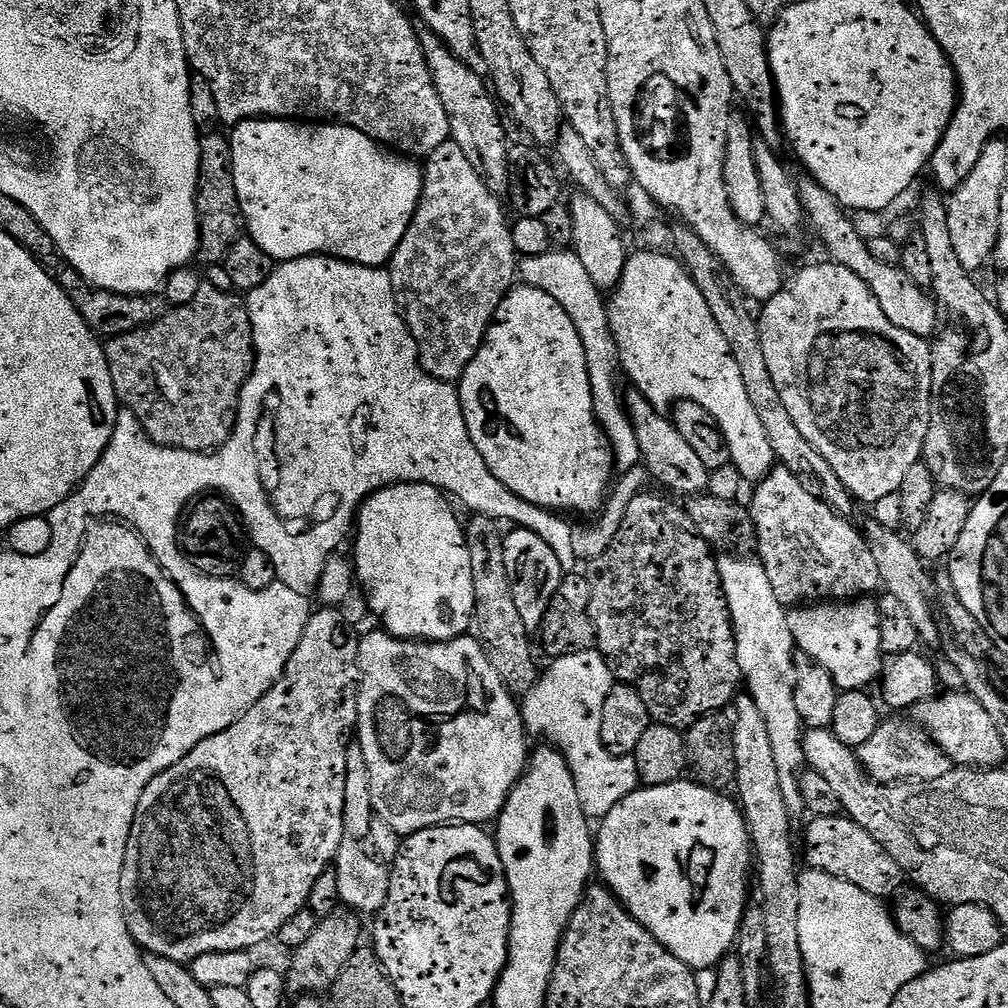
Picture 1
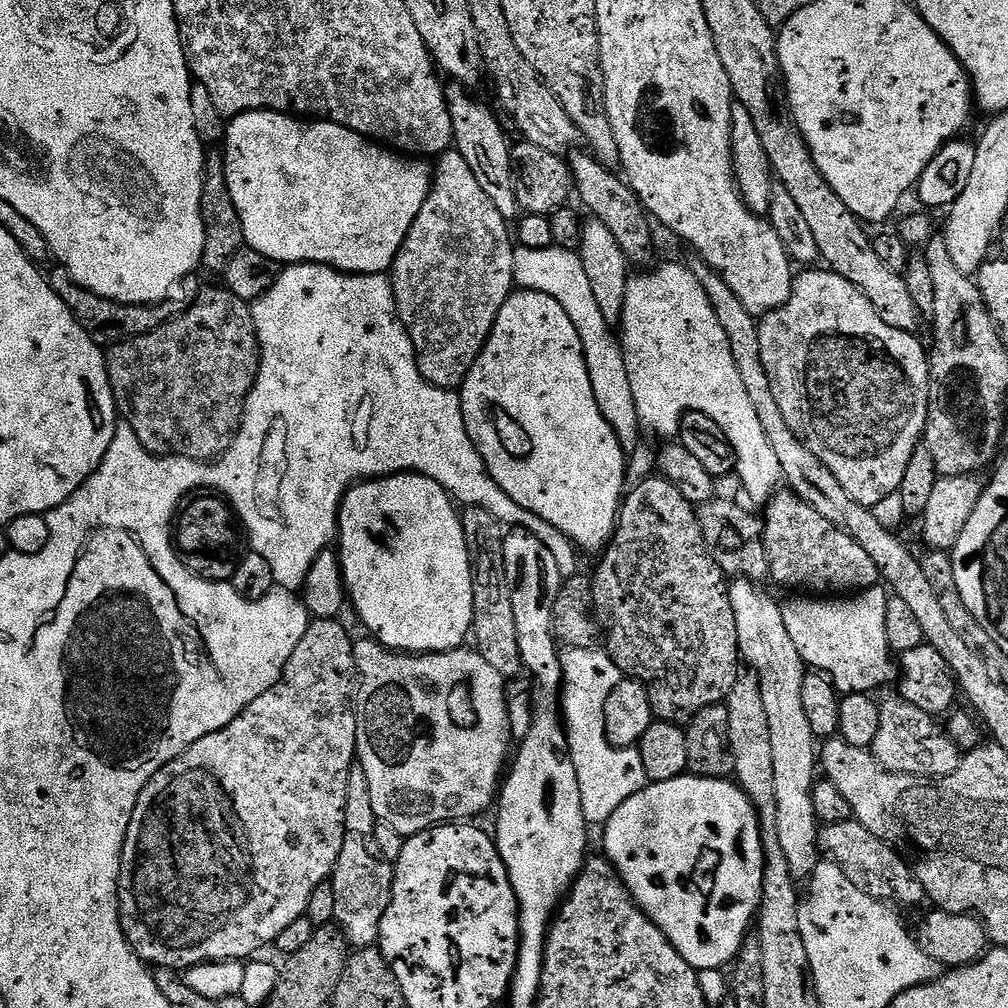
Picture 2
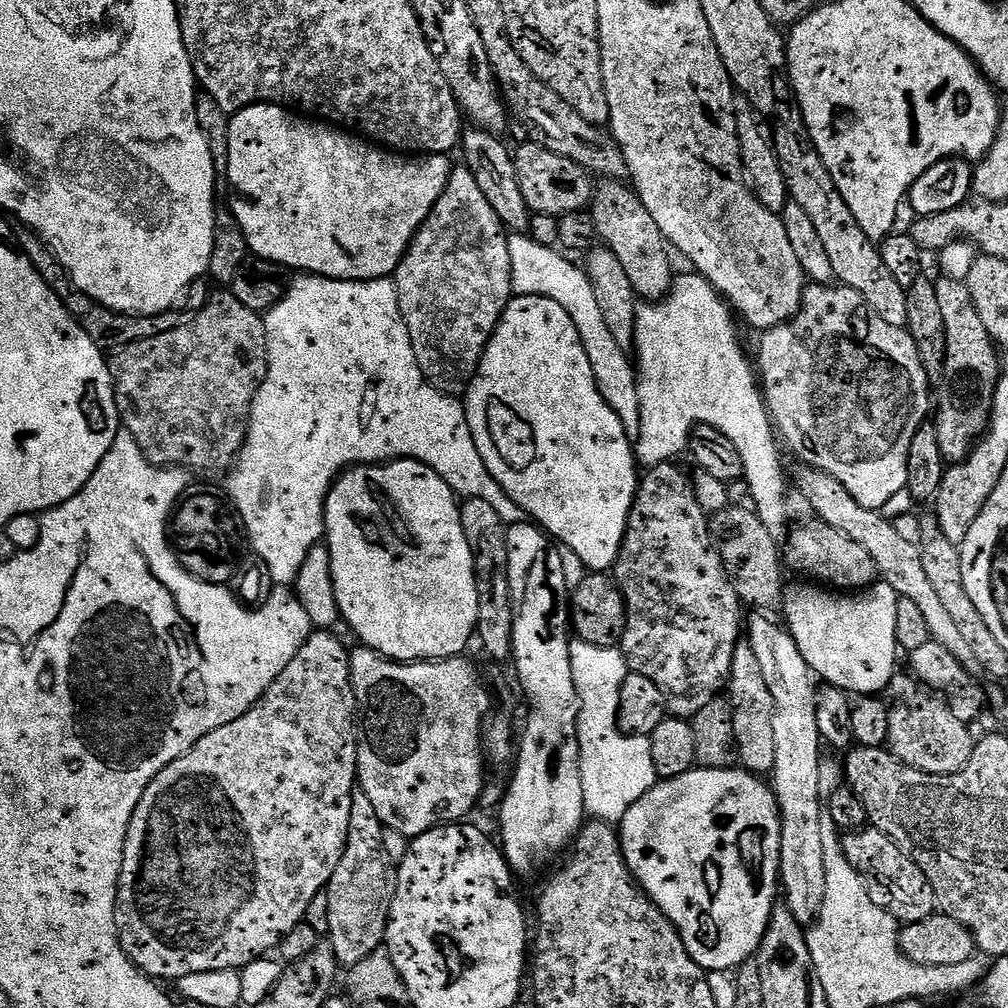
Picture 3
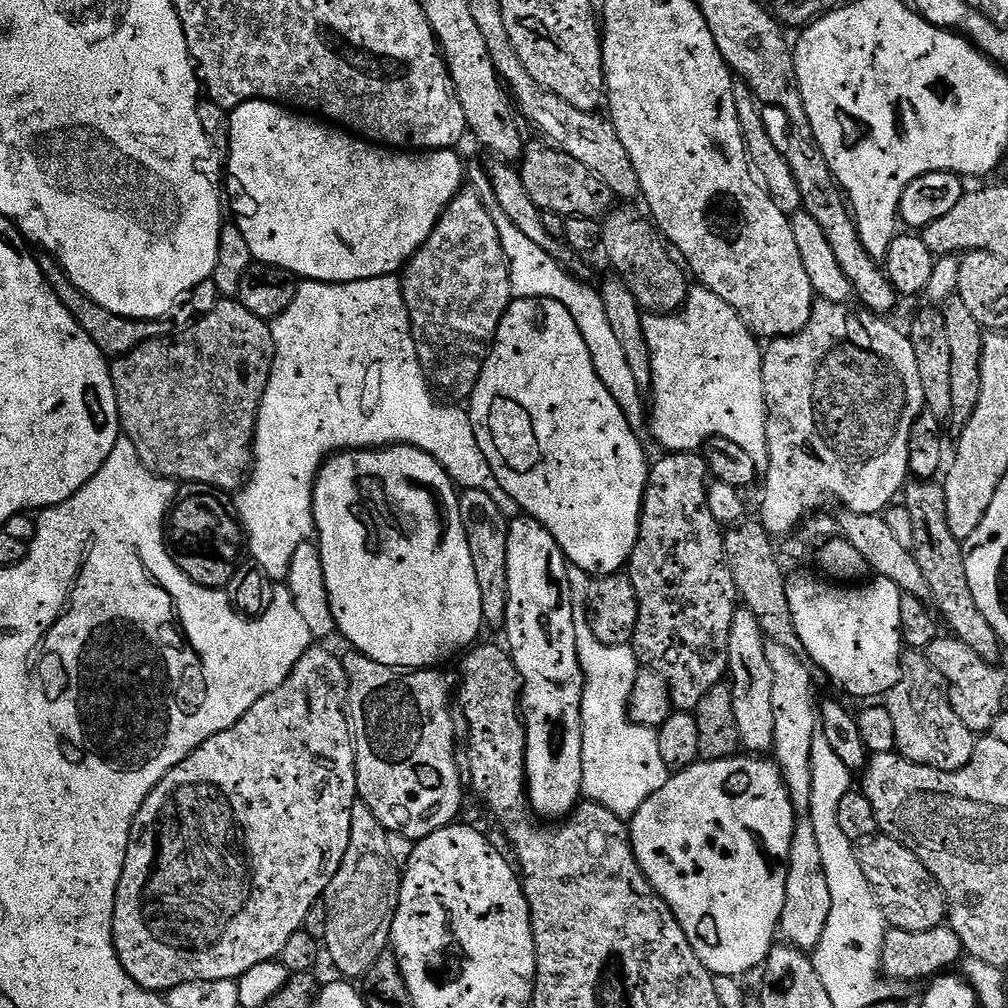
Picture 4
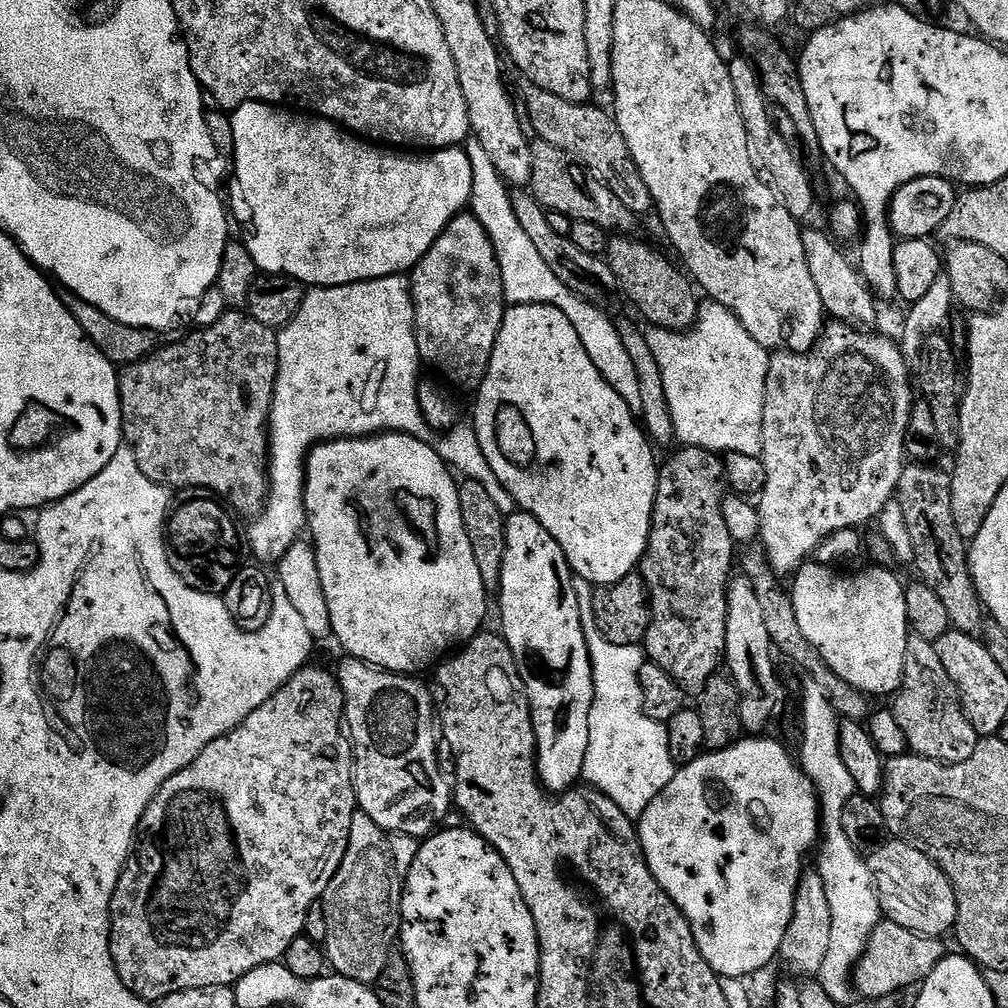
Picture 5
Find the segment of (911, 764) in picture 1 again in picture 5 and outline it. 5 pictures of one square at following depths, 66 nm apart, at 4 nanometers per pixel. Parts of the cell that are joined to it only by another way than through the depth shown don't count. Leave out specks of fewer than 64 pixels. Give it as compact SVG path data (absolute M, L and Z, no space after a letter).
M915 634L909 635L904 677L894 699L896 705L891 705L890 710L898 718L898 726L902 726L908 747L915 755L925 756L945 765L966 762L966 758L974 754L982 737L967 720L955 684L946 672L946 667L939 661L933 641Z

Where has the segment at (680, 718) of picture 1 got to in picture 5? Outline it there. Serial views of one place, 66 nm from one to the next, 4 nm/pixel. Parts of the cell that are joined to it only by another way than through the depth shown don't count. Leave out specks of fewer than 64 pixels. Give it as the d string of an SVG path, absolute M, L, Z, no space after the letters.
M684 446L679 450L681 452L670 457L665 464L663 461L659 465L660 477L656 487L652 529L650 530L648 545L644 551L644 556L640 560L638 569L638 574L644 580L644 585L648 587L648 602L652 605L652 618L644 635L642 647L647 659L651 663L662 666L662 670L666 670L666 674L673 676L685 693L691 694L692 692L692 694L698 694L703 690L704 683L711 676L717 675L721 671L722 665L726 660L724 651L726 650L726 618L728 617L728 582L734 574L734 571L732 572L732 548L734 549L734 541L730 530L726 526L726 518L722 518L722 506L720 505L722 499L720 484L722 488L722 485L725 483L723 459L708 448L689 448Z

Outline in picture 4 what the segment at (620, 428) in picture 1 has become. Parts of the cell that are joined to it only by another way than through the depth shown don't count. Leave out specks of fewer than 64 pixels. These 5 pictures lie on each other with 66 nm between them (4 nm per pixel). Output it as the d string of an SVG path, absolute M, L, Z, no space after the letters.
M498 206L491 209L491 214L498 226L502 250L510 265L513 297L550 298L554 302L562 302L562 306L566 306L566 310L570 310L574 322L578 322L578 330L582 330L582 338L586 338L586 346L590 350L594 370L598 370L598 378L602 378L602 386L606 386L606 390L610 390L614 402L618 402L618 406L622 406L622 414L626 414L626 422L630 422L630 426L637 434L643 433L643 428L644 431L646 428L646 400L638 390L638 382L634 382L634 374L630 371L630 365L626 363L626 354L622 351L622 346L618 343L617 336L614 335L614 329L606 319L606 306L602 306L599 291L595 287L591 288L591 283L577 280L569 272L565 272L558 261L550 258L550 254L546 254L546 250L542 250L542 246L530 242L530 238L526 238L526 234L522 234L522 230L518 230L518 226L514 226L514 222L510 222L510 218L506 218L506 214L502 214L502 210Z

